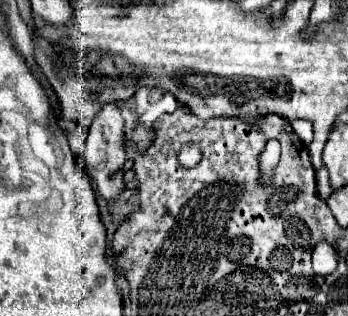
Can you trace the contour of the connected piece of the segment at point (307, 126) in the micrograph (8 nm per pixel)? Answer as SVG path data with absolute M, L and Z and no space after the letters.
M296 119L296 121L290 121L294 133L308 145L312 141L312 123L310 121L304 121L304 119Z

